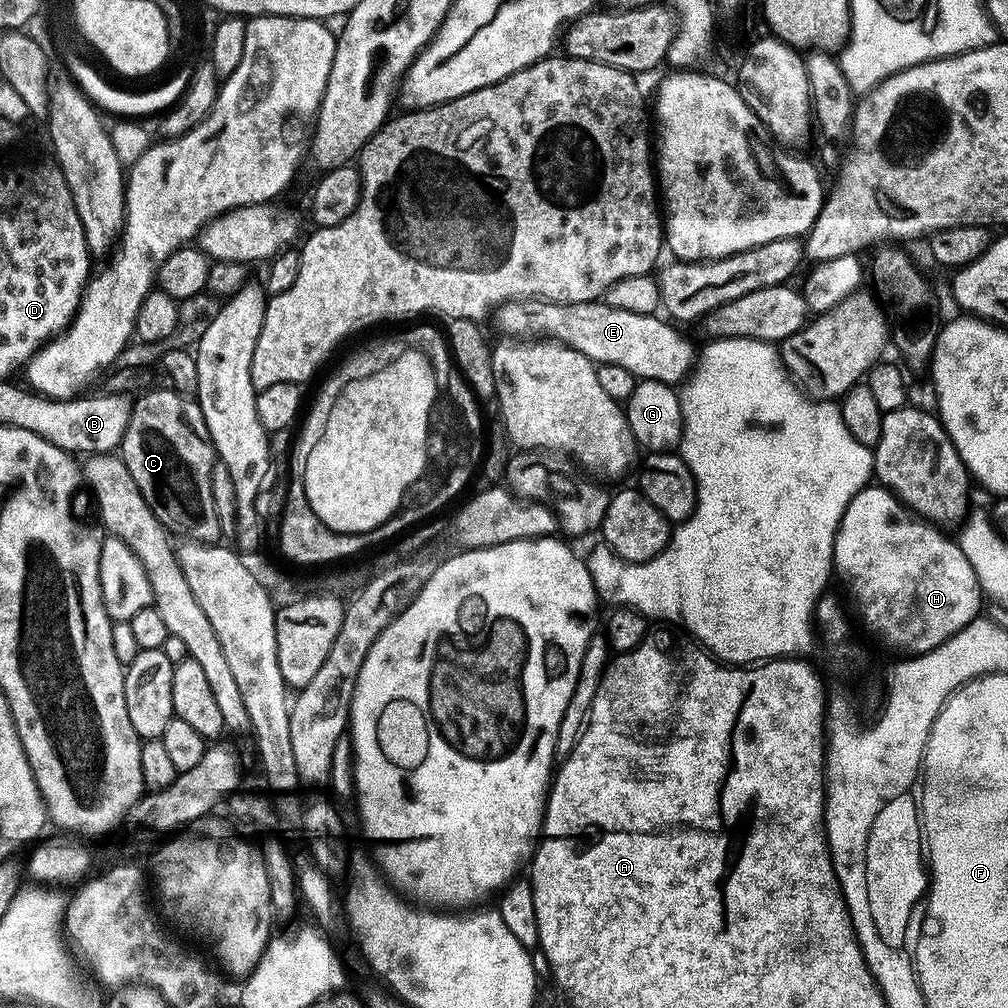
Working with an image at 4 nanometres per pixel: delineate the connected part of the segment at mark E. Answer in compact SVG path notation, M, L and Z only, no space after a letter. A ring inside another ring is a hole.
M509 300L498 309L500 324L508 332L530 334L533 337L553 338L568 348L578 350L586 359L596 364L613 364L626 366L640 380L657 380L663 384L679 385L685 379L684 375L691 373L692 344L680 332L671 328L673 325L667 319L659 320L659 315L630 314L630 310L614 310L609 304L593 302L590 304L555 304L549 300Z

